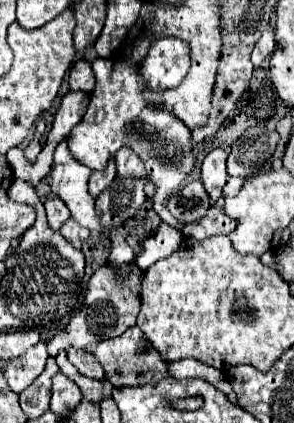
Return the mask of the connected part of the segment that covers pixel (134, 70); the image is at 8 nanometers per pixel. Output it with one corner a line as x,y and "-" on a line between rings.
175,37
157,39
145,61
137,67
125,65
125,59
111,57
111,59
95,59
93,73
97,79
95,91
91,93
91,105
81,119
79,125
67,137
69,153
73,159
89,169
105,169
109,159
125,145
129,145
145,163
149,179
155,183
157,193
153,197
153,209
159,213
163,201
181,187
185,177
191,173
195,155
191,145
191,129
187,129
181,121
177,121
165,109
149,109
143,101
143,87
151,91
165,91
177,87
191,67
189,59
189,45

